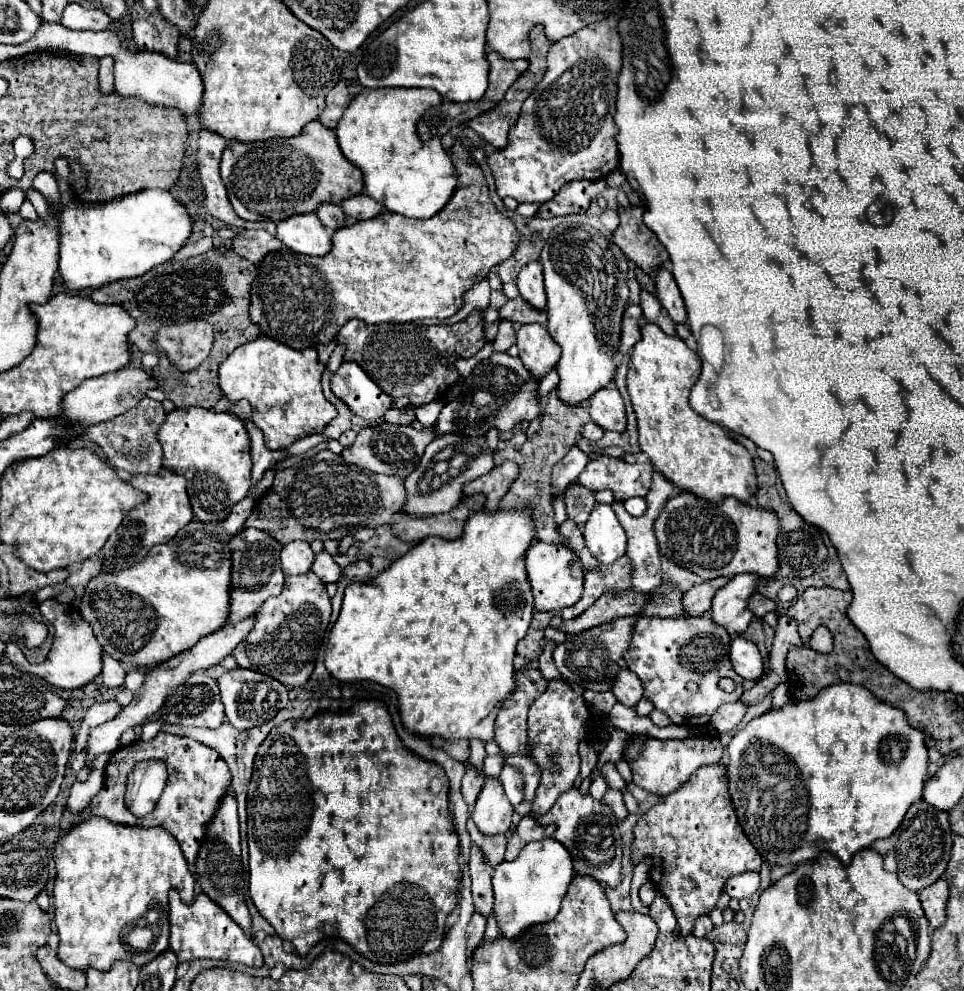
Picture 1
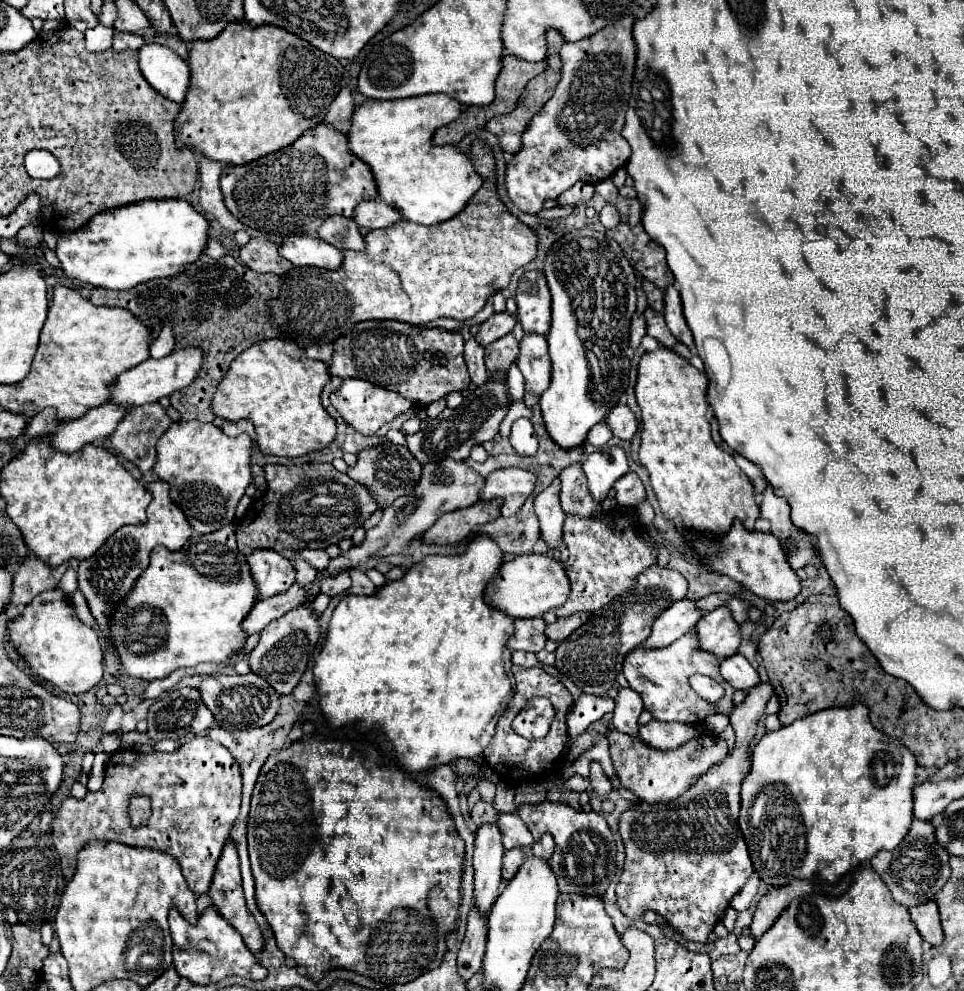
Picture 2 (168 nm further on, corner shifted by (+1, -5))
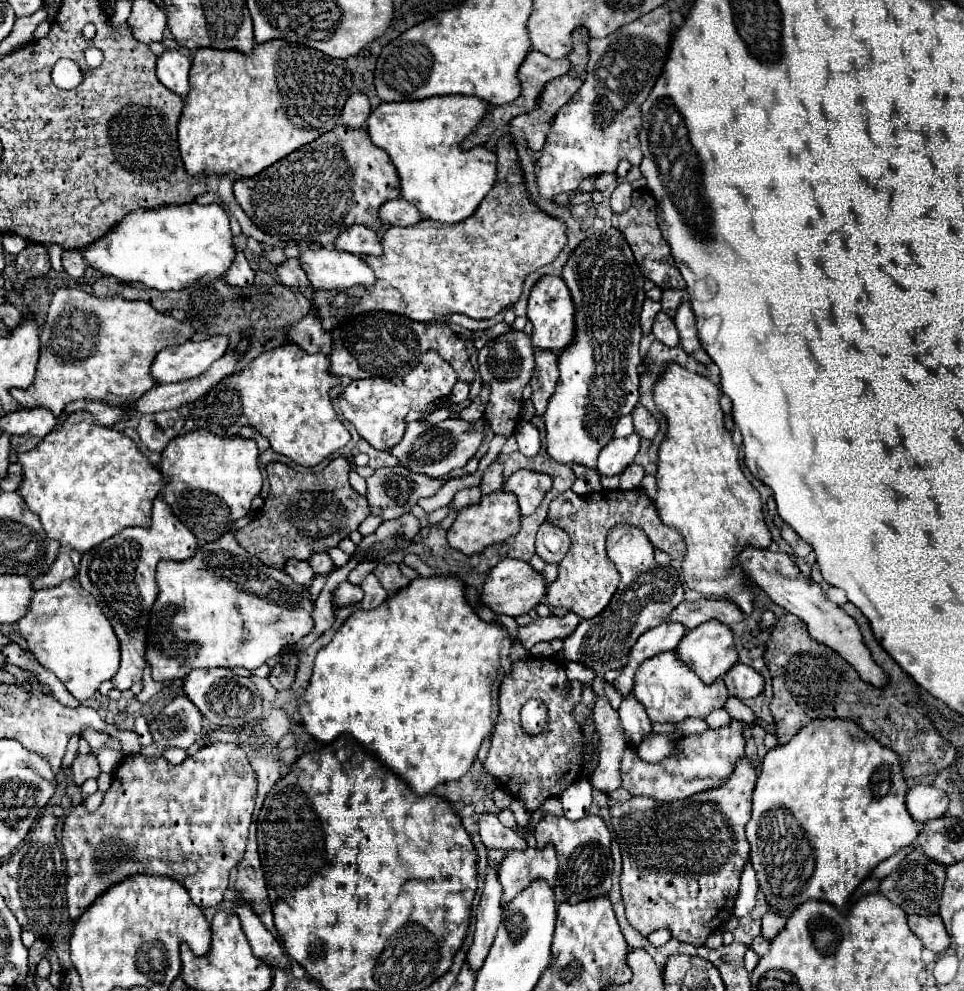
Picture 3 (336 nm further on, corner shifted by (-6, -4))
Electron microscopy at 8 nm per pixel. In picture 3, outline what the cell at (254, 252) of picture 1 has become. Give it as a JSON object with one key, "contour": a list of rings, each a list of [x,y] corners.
{"contour":[[[287,259],[283,265],[277,267],[277,275],[283,285],[295,287],[297,291],[305,291],[309,287],[309,279],[307,279],[305,271],[301,269],[299,259]]]}

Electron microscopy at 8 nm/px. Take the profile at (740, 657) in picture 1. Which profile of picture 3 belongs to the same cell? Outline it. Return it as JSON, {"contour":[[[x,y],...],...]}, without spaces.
{"contour":[[[743,663],[733,665],[733,669],[729,669],[723,681],[729,695],[737,699],[753,699],[763,691],[763,677]]]}

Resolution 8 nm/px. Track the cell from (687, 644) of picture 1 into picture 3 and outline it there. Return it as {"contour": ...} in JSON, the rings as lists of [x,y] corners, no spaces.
{"contour":[[[669,651],[669,653],[657,655],[653,659],[647,659],[635,673],[633,695],[645,707],[649,719],[659,721],[659,723],[663,723],[663,721],[679,723],[687,717],[703,719],[711,711],[721,709],[725,699],[729,697],[725,683],[721,679],[717,679],[715,685],[705,685],[691,669],[681,665],[681,661],[673,655],[675,653]]]}

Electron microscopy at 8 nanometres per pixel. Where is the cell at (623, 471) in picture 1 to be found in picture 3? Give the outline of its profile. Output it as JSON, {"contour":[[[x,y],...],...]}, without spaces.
{"contour":[[[631,463],[619,477],[621,477],[621,489],[637,489],[641,485],[641,479],[643,479],[645,471],[641,465],[637,463]]]}

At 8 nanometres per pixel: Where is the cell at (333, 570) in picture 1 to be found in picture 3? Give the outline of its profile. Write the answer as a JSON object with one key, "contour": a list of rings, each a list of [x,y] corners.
{"contour":[[[347,581],[341,583],[341,585],[335,589],[335,593],[333,593],[333,603],[335,603],[337,607],[357,605],[357,603],[361,603],[361,599],[363,599],[361,587],[351,585],[351,583],[347,583]]]}

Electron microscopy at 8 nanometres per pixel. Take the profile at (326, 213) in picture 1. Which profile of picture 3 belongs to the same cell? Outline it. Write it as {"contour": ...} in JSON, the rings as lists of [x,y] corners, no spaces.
{"contour":[[[353,225],[345,231],[341,231],[337,241],[335,241],[335,247],[341,251],[347,251],[347,253],[353,253],[357,257],[383,253],[383,247],[381,247],[377,233],[363,227],[363,225]]]}

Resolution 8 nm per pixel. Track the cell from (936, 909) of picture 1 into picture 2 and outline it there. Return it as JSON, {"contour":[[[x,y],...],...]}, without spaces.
{"contour":[[[930,900],[926,904],[912,906],[910,916],[912,916],[912,922],[916,924],[916,930],[922,934],[924,942],[928,942],[930,946],[942,944],[944,932],[942,932],[942,926],[940,926],[938,906],[936,906],[934,900]]]}

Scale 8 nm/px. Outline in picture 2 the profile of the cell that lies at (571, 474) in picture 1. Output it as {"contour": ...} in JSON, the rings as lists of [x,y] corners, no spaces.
{"contour":[[[556,478],[546,490],[542,490],[534,498],[534,508],[540,518],[540,532],[550,548],[556,548],[562,536],[562,524],[566,518],[560,508],[560,488],[562,488],[562,482],[560,478]]]}

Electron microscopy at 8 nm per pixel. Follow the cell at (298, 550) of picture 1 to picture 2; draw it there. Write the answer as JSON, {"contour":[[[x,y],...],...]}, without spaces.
{"contour":[[[306,548],[306,550],[298,550],[296,554],[316,570],[324,570],[324,566],[328,566],[328,562],[330,562],[326,552],[322,552],[322,550],[308,550]]]}

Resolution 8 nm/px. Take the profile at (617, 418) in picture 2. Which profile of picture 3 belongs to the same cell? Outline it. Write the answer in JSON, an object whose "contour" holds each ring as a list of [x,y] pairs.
{"contour":[[[643,405],[635,407],[633,421],[635,421],[635,431],[643,439],[653,439],[657,435],[657,431],[659,431],[659,421]]]}

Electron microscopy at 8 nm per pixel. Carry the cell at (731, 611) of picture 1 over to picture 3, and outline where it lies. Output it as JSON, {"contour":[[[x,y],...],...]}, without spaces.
{"contour":[[[719,621],[701,623],[697,629],[689,631],[677,645],[675,655],[707,685],[737,663],[733,633]]]}

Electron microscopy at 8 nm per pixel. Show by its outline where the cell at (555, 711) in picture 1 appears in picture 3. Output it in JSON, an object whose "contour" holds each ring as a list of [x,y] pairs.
{"contour":[[[527,701],[521,709],[521,725],[531,735],[541,733],[547,725],[547,707],[541,701]]]}

